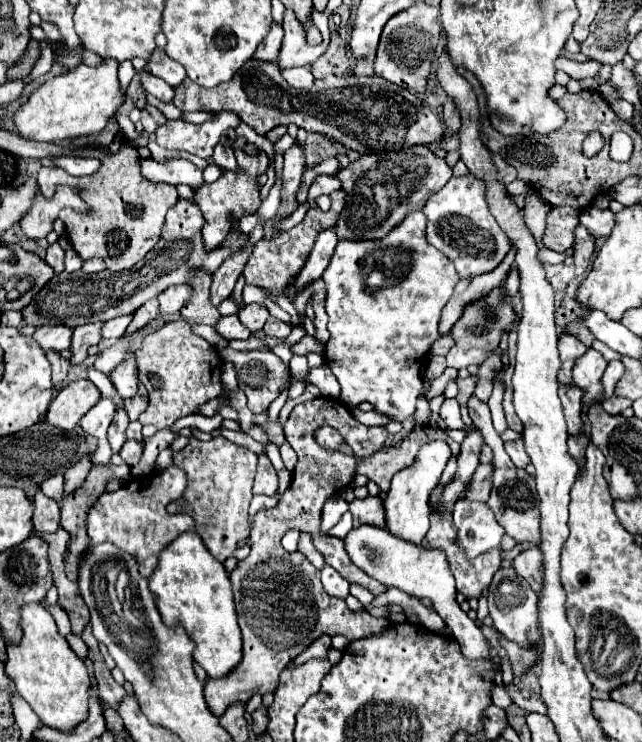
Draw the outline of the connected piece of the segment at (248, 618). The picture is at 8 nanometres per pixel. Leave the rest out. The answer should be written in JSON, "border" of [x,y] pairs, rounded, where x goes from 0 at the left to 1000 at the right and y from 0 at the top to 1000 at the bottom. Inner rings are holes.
{"border":[[[498,534],[458,547],[449,569],[442,571],[442,588],[449,598],[461,606],[464,625],[455,636],[455,652],[442,663],[439,674],[427,685],[405,687],[393,698],[393,714],[386,725],[393,744],[386,752],[374,755],[358,774],[364,811],[371,822],[371,841],[377,846],[380,860],[380,887],[368,898],[368,903],[361,903],[361,908],[355,908],[352,914],[321,916],[318,938],[333,965],[346,965],[349,957],[364,946],[383,949],[399,933],[408,938],[427,933],[433,927],[436,906],[495,857],[533,854],[542,863],[558,863],[570,854],[592,854],[604,844],[601,833],[586,833],[570,822],[548,825],[536,809],[511,803],[498,784],[498,768],[492,768],[474,747],[445,744],[436,733],[439,722],[452,712],[467,712],[470,717],[486,722],[488,733],[505,749],[508,760],[526,768],[545,787],[567,787],[573,795],[579,795],[583,803],[601,798],[601,792],[592,784],[570,776],[561,765],[555,765],[545,757],[536,741],[536,730],[530,725],[502,722],[498,706],[505,677],[551,647],[555,628],[561,620],[579,615],[589,606],[598,606],[604,580],[567,574],[548,561],[548,555],[530,539]],[[498,574],[517,574],[526,582],[539,582],[539,596],[548,601],[555,612],[536,615],[526,609],[502,606],[486,588],[486,582]]]}

